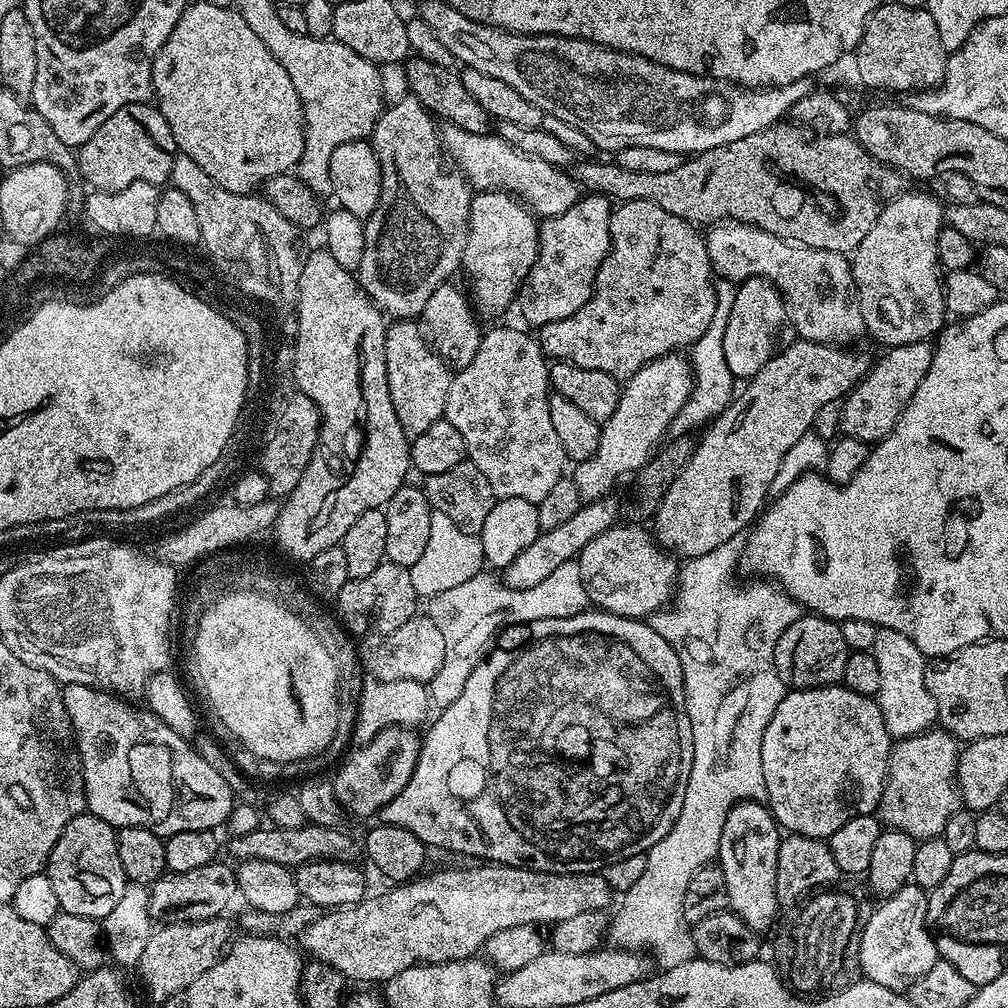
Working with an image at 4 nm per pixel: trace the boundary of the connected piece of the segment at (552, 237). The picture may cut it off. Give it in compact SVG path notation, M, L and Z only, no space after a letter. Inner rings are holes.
M588 194L566 214L547 217L539 225L540 245L534 266L524 279L518 293L518 308L524 315L525 325L539 326L570 318L592 296L596 275L612 247L610 218L613 205L603 194ZM528 323L528 324L527 324Z

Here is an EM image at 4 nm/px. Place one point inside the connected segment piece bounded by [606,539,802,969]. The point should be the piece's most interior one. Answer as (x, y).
(724, 634)

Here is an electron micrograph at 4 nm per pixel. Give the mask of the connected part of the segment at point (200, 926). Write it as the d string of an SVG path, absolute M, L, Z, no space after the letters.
M216 916L212 920L164 922L161 928L159 925L153 930L138 963L138 970L144 975L144 984L156 1006L163 1005L171 996L190 986L198 974L206 974L210 966L220 961L234 940L232 928L226 921L224 916Z

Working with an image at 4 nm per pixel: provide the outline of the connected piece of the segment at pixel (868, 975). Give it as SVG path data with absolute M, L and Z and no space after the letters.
M914 883L903 884L894 895L881 899L880 905L872 912L872 917L868 921L863 921L862 927L858 932L858 944L860 940L860 968L863 979L873 980L897 990L907 989L912 981L918 979L934 962L938 959L936 942L932 938L928 926L928 898L929 893Z

